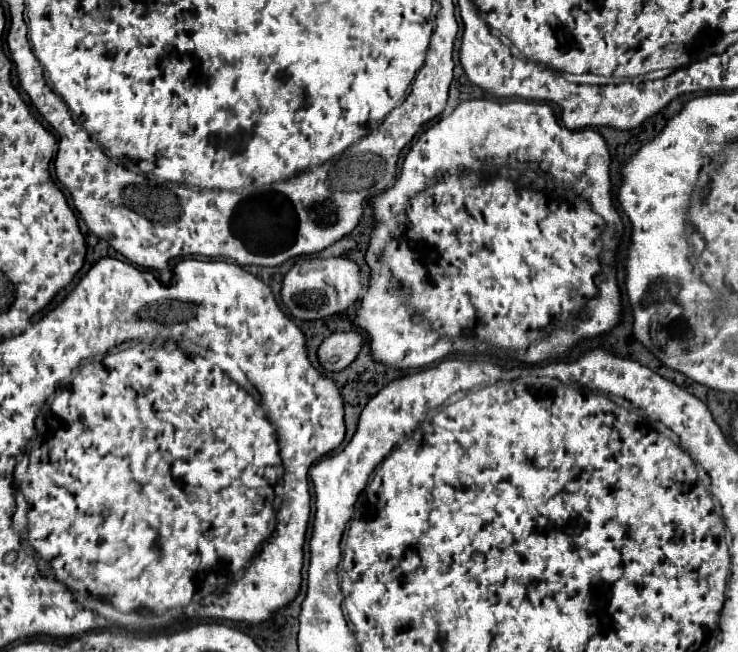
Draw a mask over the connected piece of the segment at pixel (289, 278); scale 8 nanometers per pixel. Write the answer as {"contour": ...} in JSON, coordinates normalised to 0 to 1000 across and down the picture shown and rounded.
{"contour":[[[423,394],[423,397],[404,397],[398,410],[388,419],[382,434],[382,462],[390,471],[396,486],[412,492],[428,492],[439,486],[450,486],[474,474],[488,452],[493,449],[488,410],[472,394]]]}

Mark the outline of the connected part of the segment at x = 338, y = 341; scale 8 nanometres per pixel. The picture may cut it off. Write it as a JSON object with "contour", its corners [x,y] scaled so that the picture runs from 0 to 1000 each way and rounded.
{"contour":[[[488,508],[450,511],[431,535],[431,554],[442,569],[463,569],[491,538],[493,517]]]}

